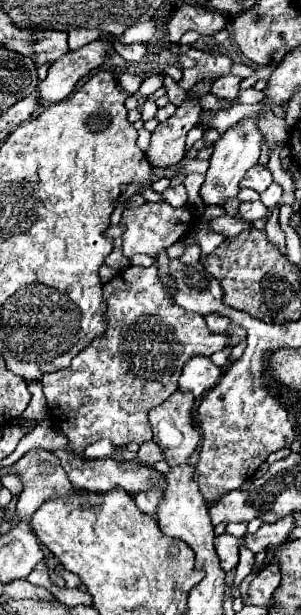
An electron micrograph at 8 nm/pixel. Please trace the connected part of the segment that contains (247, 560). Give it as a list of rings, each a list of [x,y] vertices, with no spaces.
[[[242,545],[240,547],[240,563],[236,567],[236,579],[234,579],[234,585],[236,587],[240,585],[242,579],[246,579],[250,575],[252,567],[254,567],[254,553],[246,545]]]

